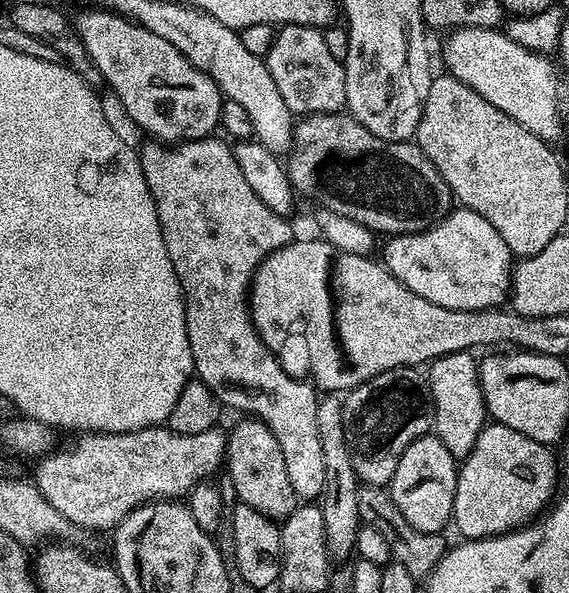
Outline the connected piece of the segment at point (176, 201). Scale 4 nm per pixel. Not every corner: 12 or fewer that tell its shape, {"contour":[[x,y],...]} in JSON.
{"contour":[[227,143],[138,152],[198,379],[323,497],[318,392],[252,324],[292,243]]}

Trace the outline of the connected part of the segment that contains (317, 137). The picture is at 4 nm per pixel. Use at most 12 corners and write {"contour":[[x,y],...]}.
{"contour":[[303,117],[297,193],[374,234],[425,232],[454,197],[415,142]]}

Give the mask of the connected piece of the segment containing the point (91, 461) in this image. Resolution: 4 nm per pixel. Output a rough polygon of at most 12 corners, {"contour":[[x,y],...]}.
{"contour":[[219,427],[81,432],[39,461],[69,525],[113,530],[226,460]]}

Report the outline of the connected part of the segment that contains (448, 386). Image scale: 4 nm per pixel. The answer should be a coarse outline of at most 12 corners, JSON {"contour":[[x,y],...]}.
{"contour":[[440,356],[426,372],[434,434],[457,458],[486,423],[478,360]]}

